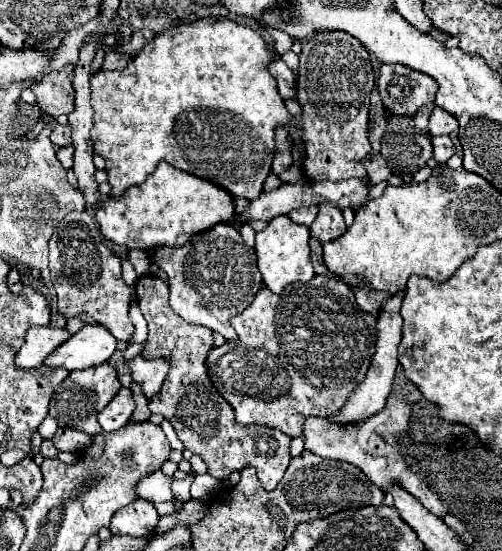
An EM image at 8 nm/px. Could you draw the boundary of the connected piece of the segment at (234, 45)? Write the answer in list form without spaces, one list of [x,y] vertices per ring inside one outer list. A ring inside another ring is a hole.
[[[207,17],[207,19],[199,19],[187,25],[179,25],[179,27],[173,27],[169,31],[163,31],[163,33],[157,33],[153,37],[151,43],[147,43],[139,53],[137,57],[133,57],[129,61],[129,65],[121,71],[97,71],[93,77],[91,77],[91,105],[93,105],[93,111],[95,111],[95,125],[93,125],[93,131],[91,131],[91,137],[93,137],[93,147],[95,147],[95,153],[105,157],[105,171],[109,175],[109,185],[111,185],[111,195],[113,199],[121,199],[125,195],[125,191],[133,185],[139,185],[147,179],[149,173],[155,171],[157,163],[159,161],[167,161],[169,165],[175,165],[177,169],[181,171],[187,171],[187,173],[193,173],[197,177],[203,177],[203,179],[209,179],[217,185],[221,185],[223,189],[227,189],[231,195],[235,197],[245,197],[245,199],[255,199],[261,195],[261,189],[263,189],[263,183],[271,171],[271,159],[273,159],[273,151],[275,151],[275,139],[273,139],[273,131],[277,125],[285,125],[289,121],[289,111],[285,109],[285,103],[281,99],[281,95],[277,93],[277,83],[275,79],[269,75],[267,71],[267,63],[271,61],[271,51],[267,51],[267,45],[263,43],[261,35],[255,35],[255,31],[251,31],[249,27],[245,25],[239,25],[231,19],[223,19],[223,17]]]

